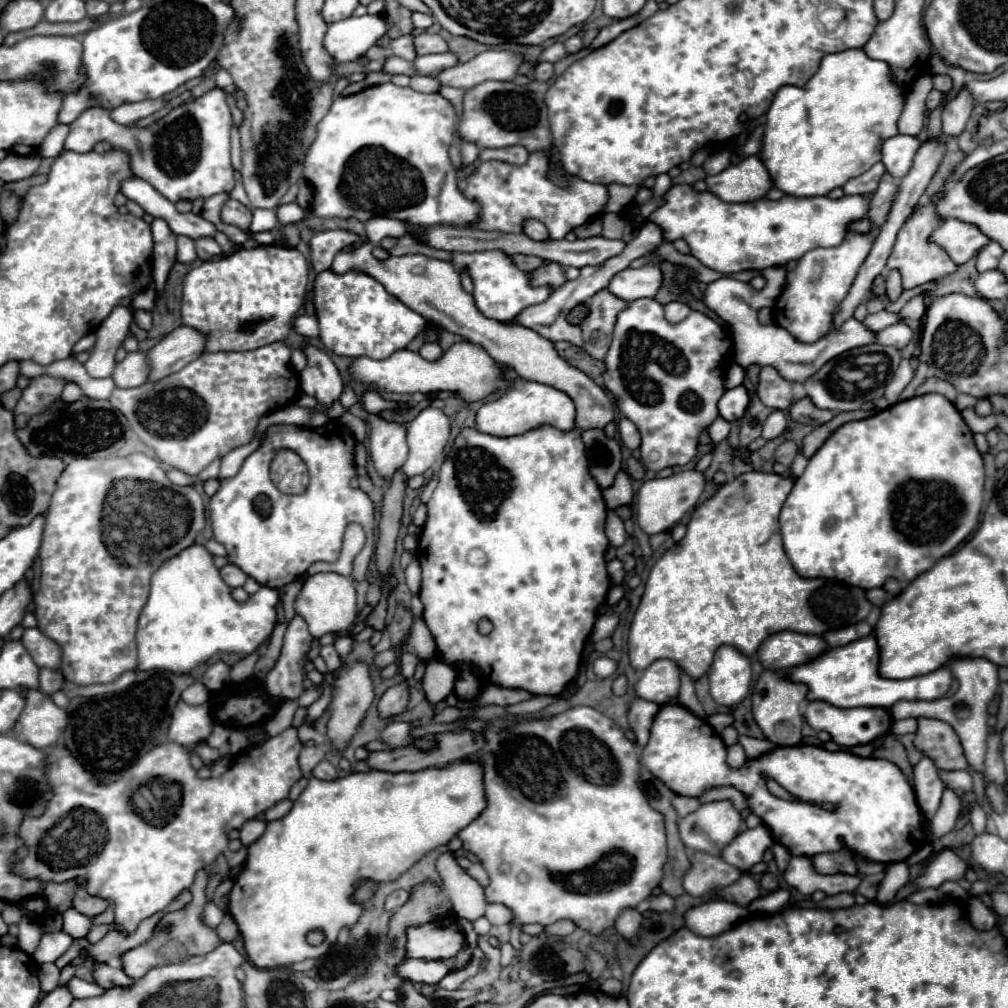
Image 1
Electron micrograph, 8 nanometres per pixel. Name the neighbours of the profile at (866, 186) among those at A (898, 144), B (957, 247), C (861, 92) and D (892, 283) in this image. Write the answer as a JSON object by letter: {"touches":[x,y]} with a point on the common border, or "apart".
{"A":{"touches":[883,166]},"B":"apart","C":{"touches":[861,173]},"D":"apart"}

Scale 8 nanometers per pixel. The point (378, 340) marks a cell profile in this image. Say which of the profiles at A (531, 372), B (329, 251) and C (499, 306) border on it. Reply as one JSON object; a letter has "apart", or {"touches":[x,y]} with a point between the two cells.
{"A":{"touches":[384,289]},"B":{"touches":[322,271]},"C":"apart"}

